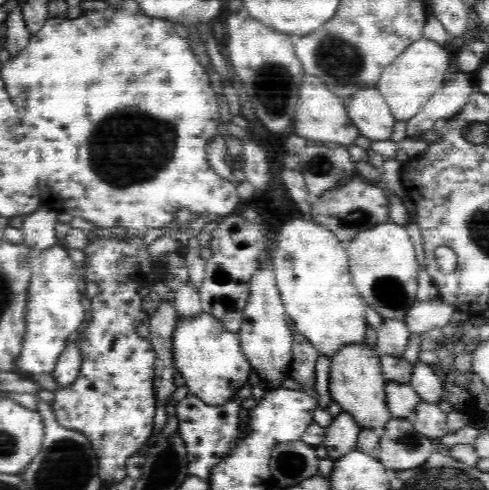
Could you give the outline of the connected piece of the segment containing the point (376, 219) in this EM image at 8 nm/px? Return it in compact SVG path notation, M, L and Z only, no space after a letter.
M355 174L350 182L341 187L326 190L319 197L312 199L308 217L316 224L330 229L342 242L350 242L359 232L376 226L389 218L389 200L386 190L370 184Z

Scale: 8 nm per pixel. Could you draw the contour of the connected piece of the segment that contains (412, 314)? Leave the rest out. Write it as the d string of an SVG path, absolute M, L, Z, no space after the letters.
M440 298L429 301L416 301L407 309L403 320L410 333L422 334L422 336L434 328L448 330L452 319L459 317L459 312L450 303Z

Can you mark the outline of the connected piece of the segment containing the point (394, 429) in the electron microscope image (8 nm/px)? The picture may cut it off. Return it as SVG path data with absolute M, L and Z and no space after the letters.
M391 418L370 456L377 458L390 471L420 467L438 450L431 439L419 433L410 418Z

